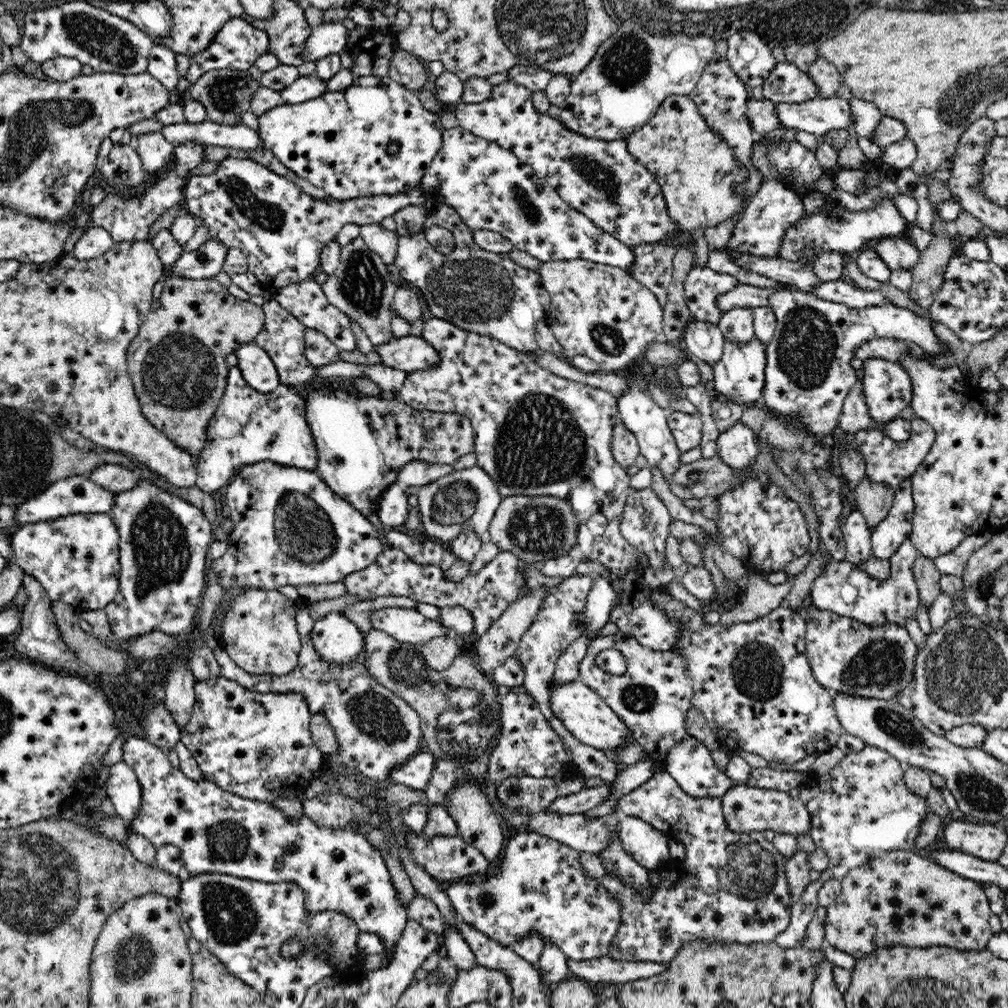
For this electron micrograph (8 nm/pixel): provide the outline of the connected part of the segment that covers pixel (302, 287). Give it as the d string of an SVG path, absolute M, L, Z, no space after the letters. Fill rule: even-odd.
M310 278L307 281L297 282L277 289L273 293L274 300L292 314L296 320L300 321L306 329L317 330L325 334L325 337L331 340L339 350L353 350L355 352L356 341L350 317L328 302L320 283Z

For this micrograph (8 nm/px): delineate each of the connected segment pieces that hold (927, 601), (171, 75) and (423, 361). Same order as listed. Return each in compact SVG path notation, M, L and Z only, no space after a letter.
M919 556L913 567L914 579L917 583L919 606L929 610L930 606L937 602L941 596L939 580L942 574L938 571L934 559Z
M156 43L151 48L148 71L149 74L168 90L177 88L181 76L178 73L178 64L176 63L176 52L172 47L164 43Z
M406 335L373 350L373 360L406 372L438 364L438 354L422 337Z

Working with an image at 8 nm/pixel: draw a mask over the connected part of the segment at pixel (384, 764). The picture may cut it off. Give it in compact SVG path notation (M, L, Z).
M298 607L296 613L298 614L294 616L294 621L302 643L296 670L292 670L286 676L256 676L240 668L223 648L216 648L213 651L220 663L220 672L226 679L238 682L252 693L300 695L306 701L311 716L319 714L329 722L336 737L337 749L326 754L324 765L317 770L317 777L314 776L306 785L304 800L320 798L322 794L340 794L340 788L334 786L334 781L325 783L322 779L322 775L328 772L335 778L348 778L363 786L368 792L373 784L385 780L392 766L407 761L423 748L422 717L402 698L367 676L365 650L362 650L356 662L344 668L327 665L319 660L309 641L313 619L308 607Z

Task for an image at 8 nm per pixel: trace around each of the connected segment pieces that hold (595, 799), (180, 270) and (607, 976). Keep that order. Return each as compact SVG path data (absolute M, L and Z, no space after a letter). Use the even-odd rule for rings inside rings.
M609 785L601 787L584 787L582 790L554 799L548 806L550 814L588 813L591 808L598 806L607 798Z
M208 239L198 250L182 253L176 262L165 267L161 279L176 276L194 280L213 278L215 274L222 272L227 250L219 242Z
M610 956L590 960L566 961L567 971L576 974L580 979L586 979L594 984L612 983L618 986L634 979L658 976L667 967L650 961L614 960Z

